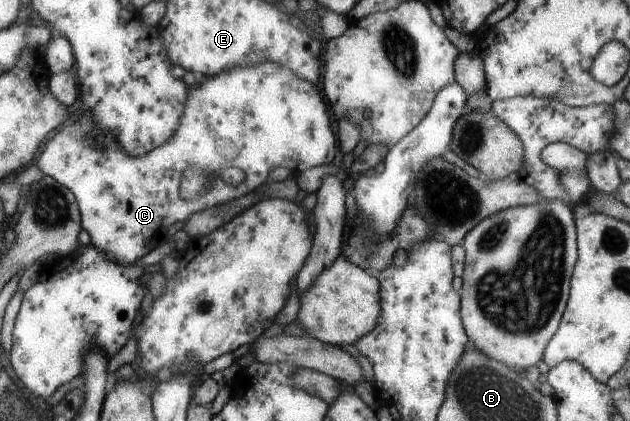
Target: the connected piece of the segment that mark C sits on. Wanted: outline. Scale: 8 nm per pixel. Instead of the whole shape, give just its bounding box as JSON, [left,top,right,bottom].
[36,61,336,265]

